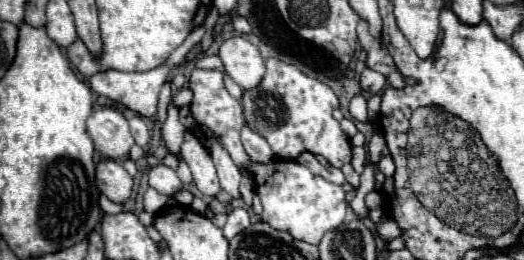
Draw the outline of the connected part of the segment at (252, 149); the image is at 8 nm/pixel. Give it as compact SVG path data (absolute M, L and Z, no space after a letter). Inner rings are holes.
M248 125L242 127L242 143L244 143L244 149L246 153L254 159L254 161L260 161L260 163L266 163L274 157L268 141L264 141L264 137L260 137L256 131L252 131Z

